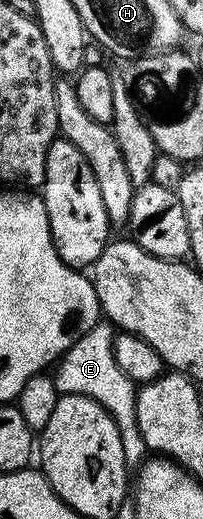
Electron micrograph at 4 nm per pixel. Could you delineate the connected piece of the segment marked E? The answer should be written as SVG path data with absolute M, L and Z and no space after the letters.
M100 321L87 333L83 333L81 339L63 354L53 376L60 394L64 396L80 394L105 407L107 413L118 425L127 468L135 471L147 459L149 450L141 438L140 428L137 427L136 395L138 390L136 382L125 376L113 357L114 334L113 325Z

